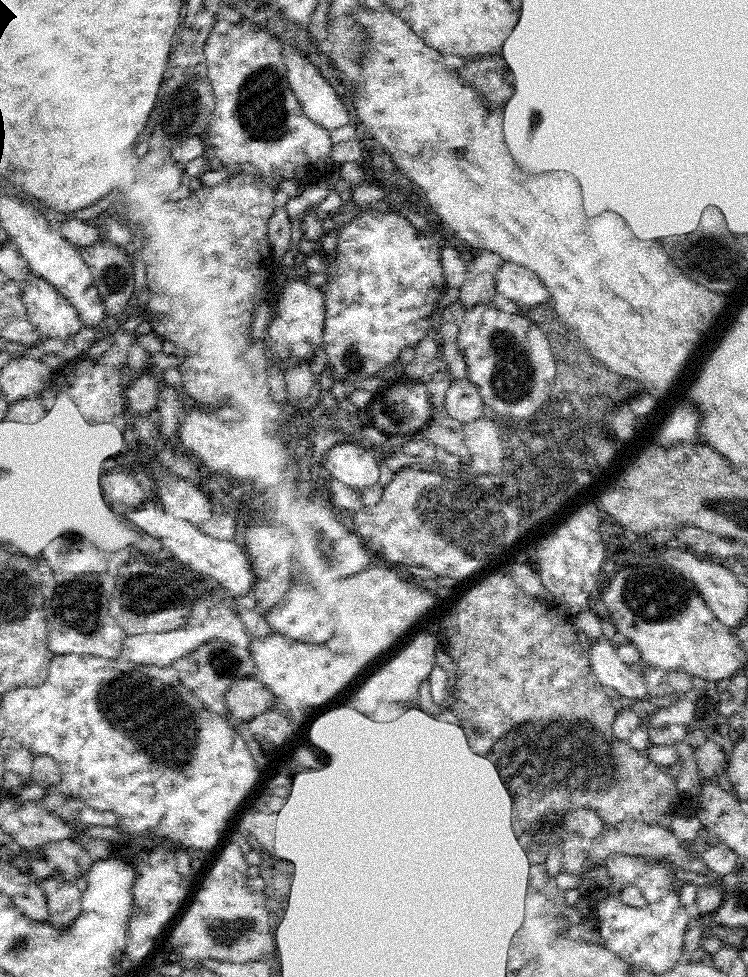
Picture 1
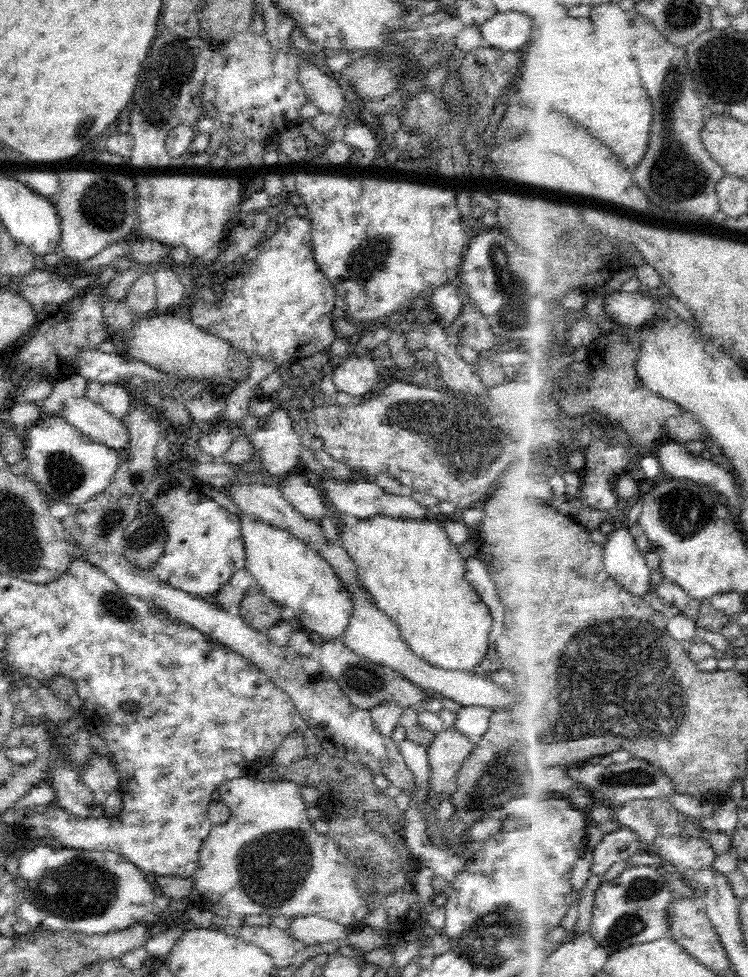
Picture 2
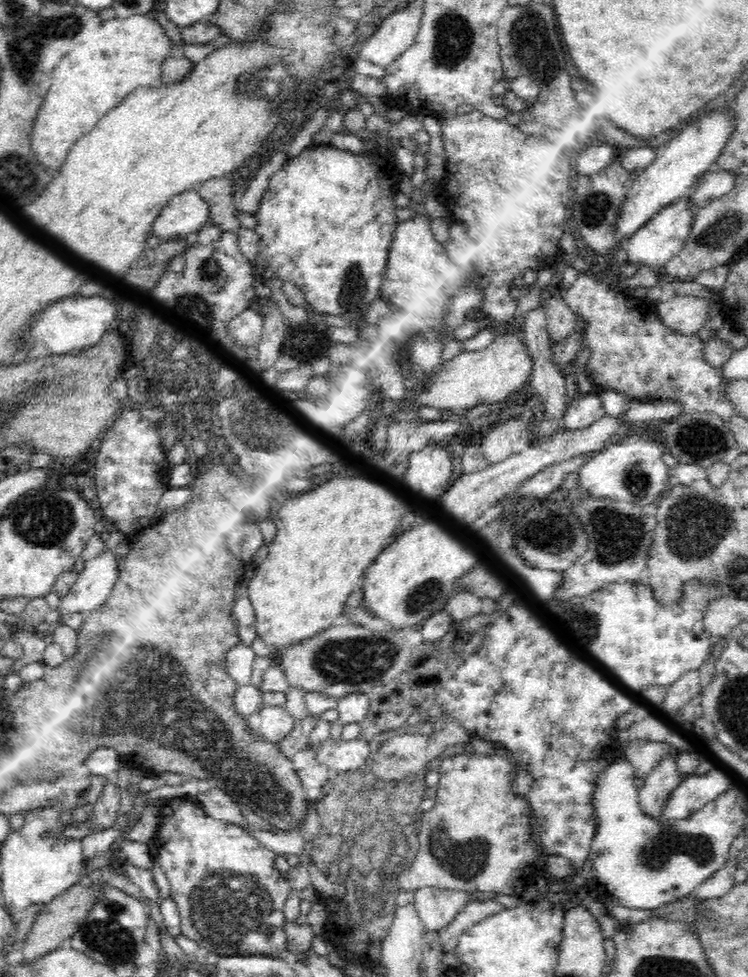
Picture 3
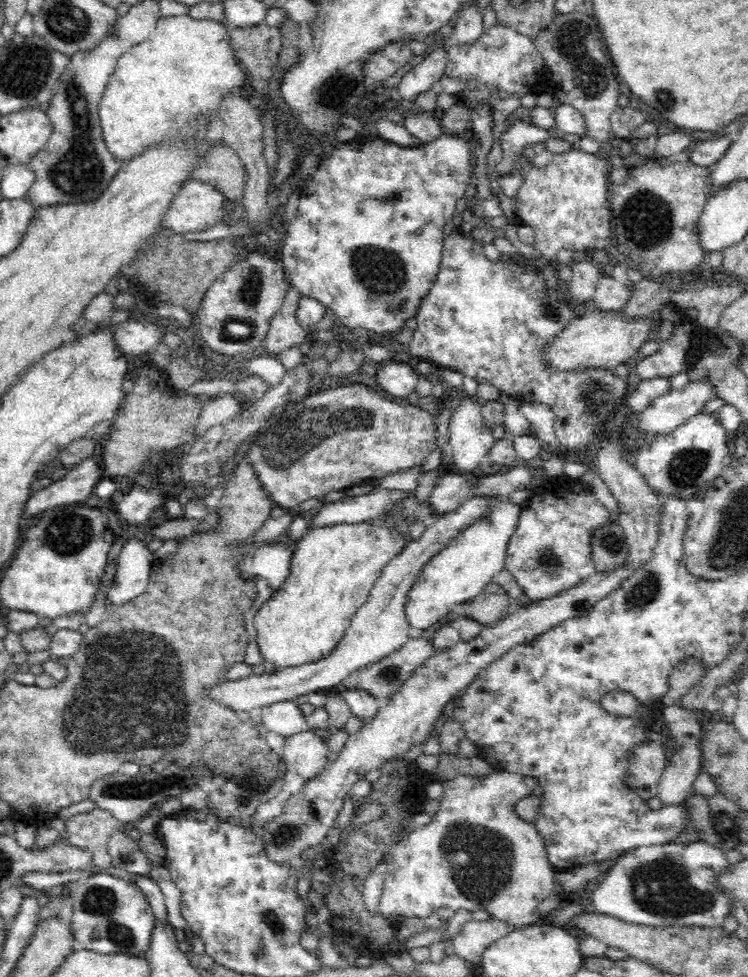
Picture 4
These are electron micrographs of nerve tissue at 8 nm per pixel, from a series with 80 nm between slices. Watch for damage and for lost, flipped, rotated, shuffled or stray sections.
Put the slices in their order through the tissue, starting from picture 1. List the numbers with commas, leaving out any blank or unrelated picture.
1, 3, 2, 4

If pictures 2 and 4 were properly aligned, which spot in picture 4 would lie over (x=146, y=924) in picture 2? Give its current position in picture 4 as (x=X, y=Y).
(x=601, y=918)

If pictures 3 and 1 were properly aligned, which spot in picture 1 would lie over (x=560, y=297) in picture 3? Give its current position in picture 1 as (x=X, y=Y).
(x=143, y=364)

